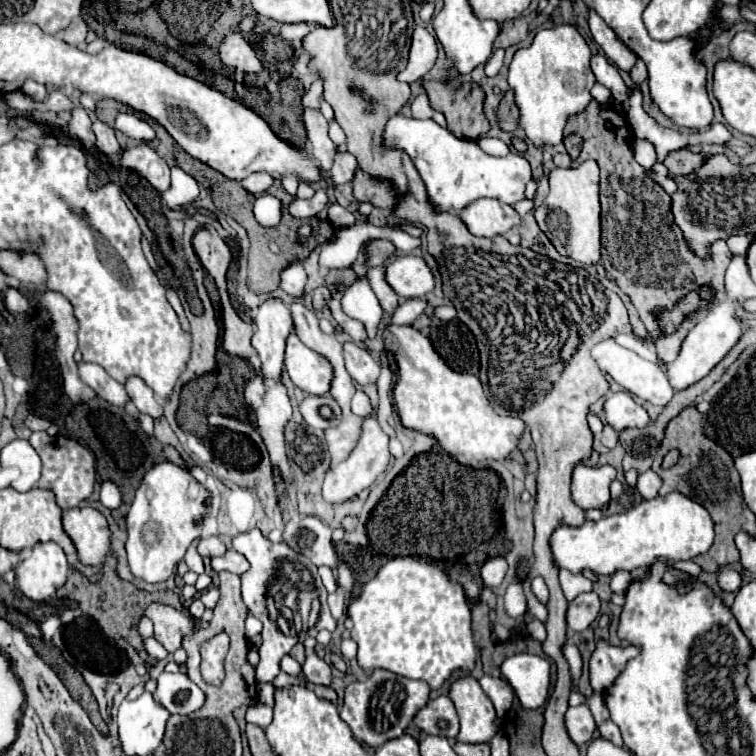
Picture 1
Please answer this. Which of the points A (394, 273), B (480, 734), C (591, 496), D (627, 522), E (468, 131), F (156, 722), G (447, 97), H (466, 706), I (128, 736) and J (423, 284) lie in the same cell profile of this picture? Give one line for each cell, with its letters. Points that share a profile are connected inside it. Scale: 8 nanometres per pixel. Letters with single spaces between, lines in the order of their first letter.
A J
B H
C
D
E G
F I

